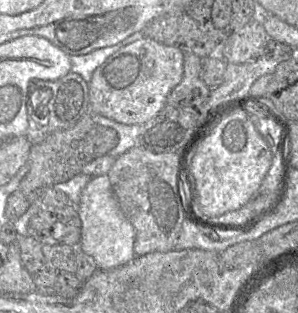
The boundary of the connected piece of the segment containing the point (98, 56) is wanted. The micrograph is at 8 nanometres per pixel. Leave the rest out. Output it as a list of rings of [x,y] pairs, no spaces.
[[[136,32],[113,46],[96,49],[84,55],[69,56],[71,71],[79,74],[86,82],[89,82],[94,71],[104,63],[110,55],[120,48],[143,37],[143,32]]]

